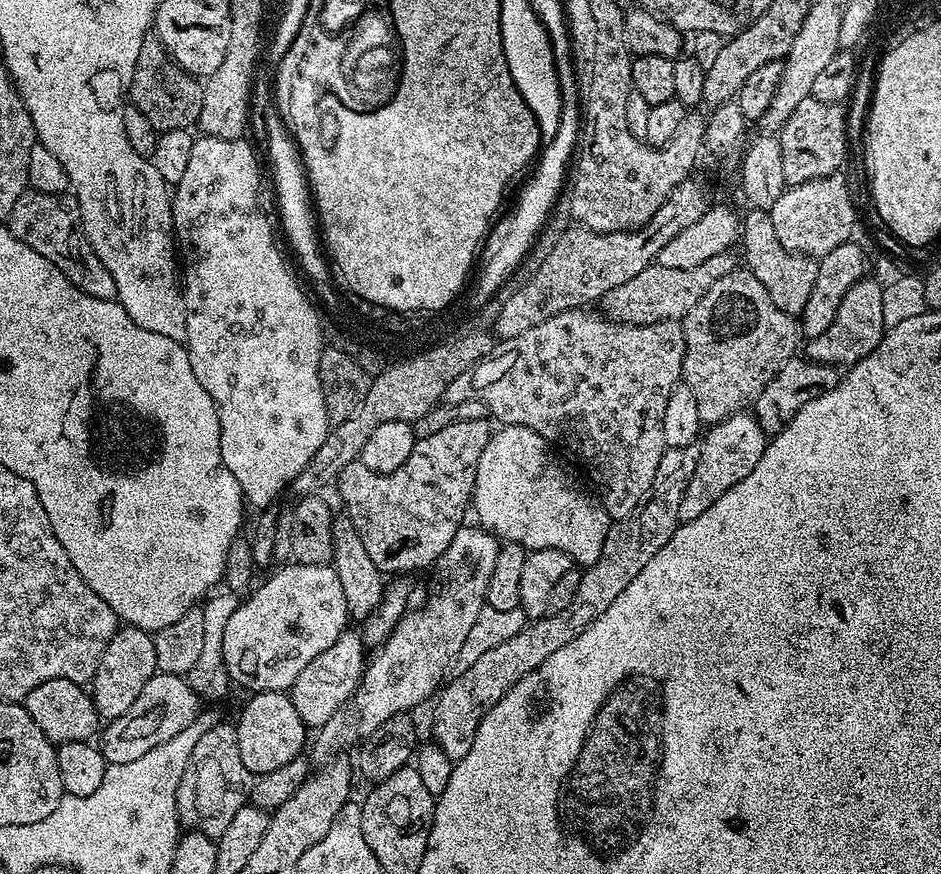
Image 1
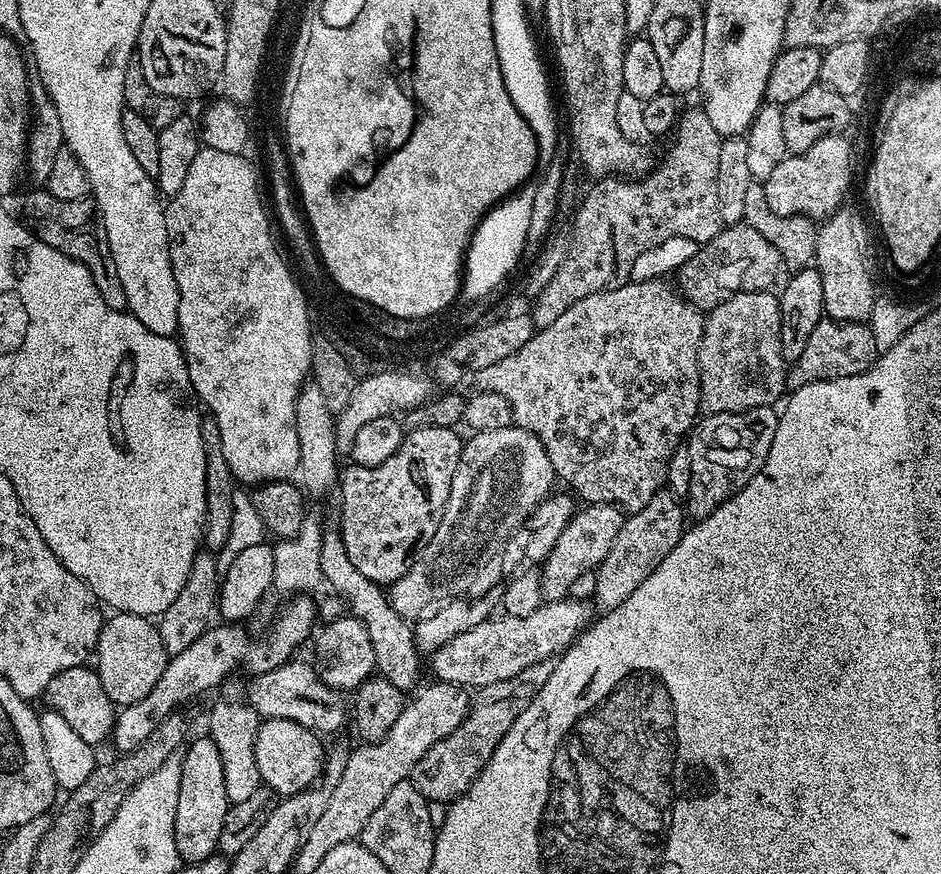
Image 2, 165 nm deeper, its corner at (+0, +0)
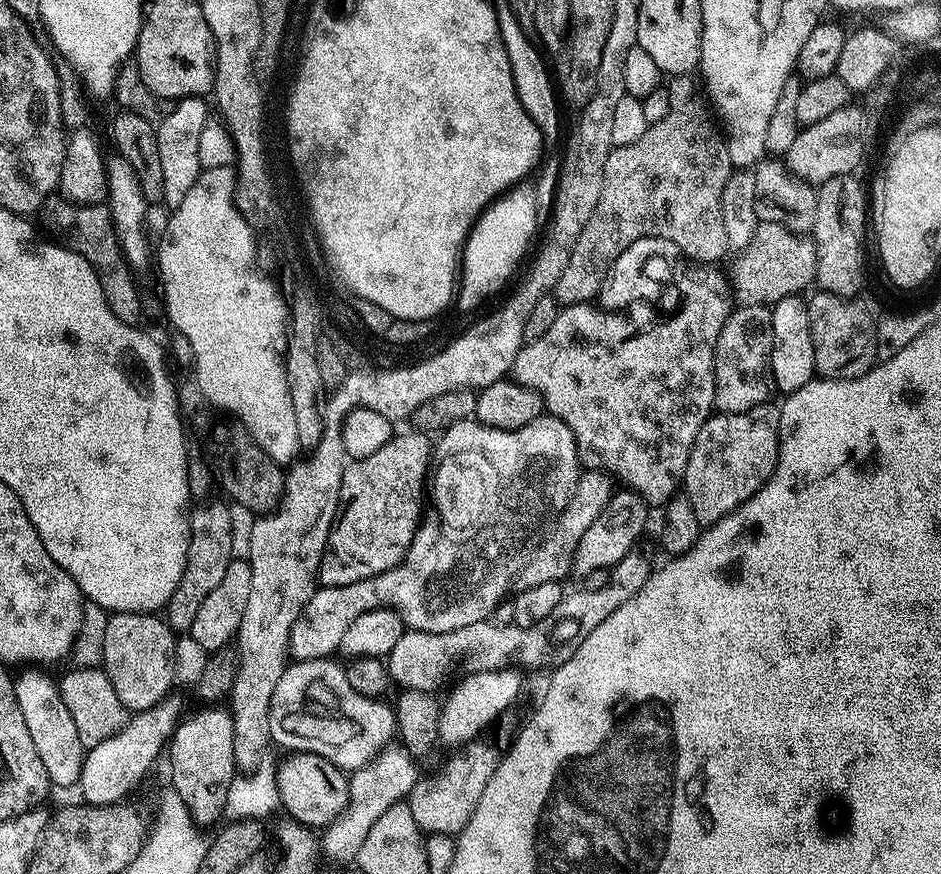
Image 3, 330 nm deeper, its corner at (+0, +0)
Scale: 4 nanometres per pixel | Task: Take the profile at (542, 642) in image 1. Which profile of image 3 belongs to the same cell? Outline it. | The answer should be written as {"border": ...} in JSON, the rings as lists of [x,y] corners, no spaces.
{"border":[[[469,742],[453,751],[456,753],[445,762],[441,780],[417,779],[406,802],[421,832],[433,837],[451,837],[459,833],[468,821],[468,815],[474,810],[478,798],[482,798],[482,790],[486,790],[486,782],[490,782],[490,774],[494,774],[498,763],[497,757],[492,757],[491,750],[480,743]]]}

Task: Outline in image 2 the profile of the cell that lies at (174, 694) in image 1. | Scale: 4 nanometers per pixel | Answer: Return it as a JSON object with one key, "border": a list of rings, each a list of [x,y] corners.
{"border":[[[293,658],[288,663],[278,666],[269,672],[257,672],[246,684],[246,699],[264,720],[282,718],[290,722],[298,722],[317,734],[336,732],[346,720],[344,700],[339,691],[329,684],[320,681],[311,663],[303,664],[300,658]]]}

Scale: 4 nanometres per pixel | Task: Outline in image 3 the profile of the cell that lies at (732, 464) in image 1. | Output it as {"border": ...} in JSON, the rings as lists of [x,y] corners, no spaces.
{"border":[[[771,403],[751,408],[748,412],[713,414],[704,421],[686,462],[682,492],[693,508],[694,518],[701,526],[717,524],[726,514],[745,504],[772,476],[780,453],[780,409]]]}

